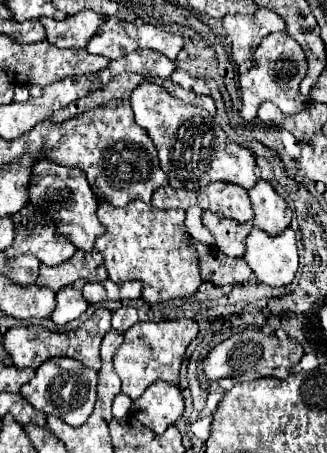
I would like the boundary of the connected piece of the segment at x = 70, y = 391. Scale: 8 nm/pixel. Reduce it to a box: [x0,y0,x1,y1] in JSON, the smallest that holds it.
[20,358,98,426]

